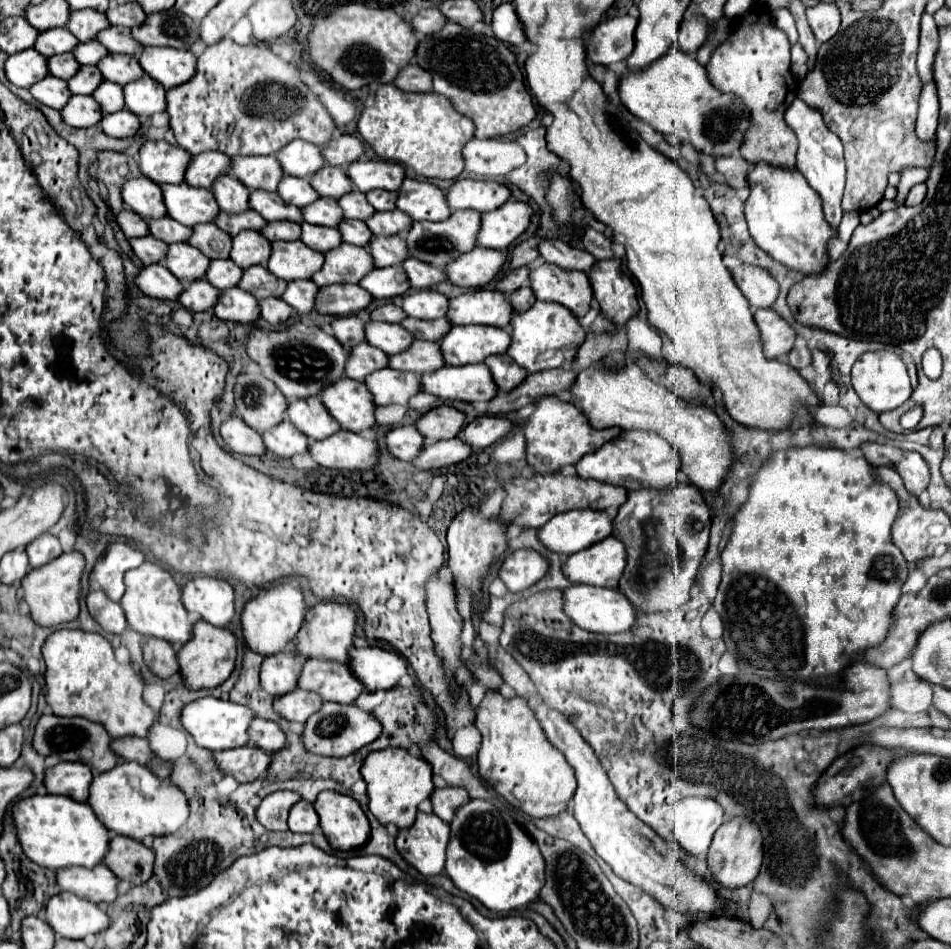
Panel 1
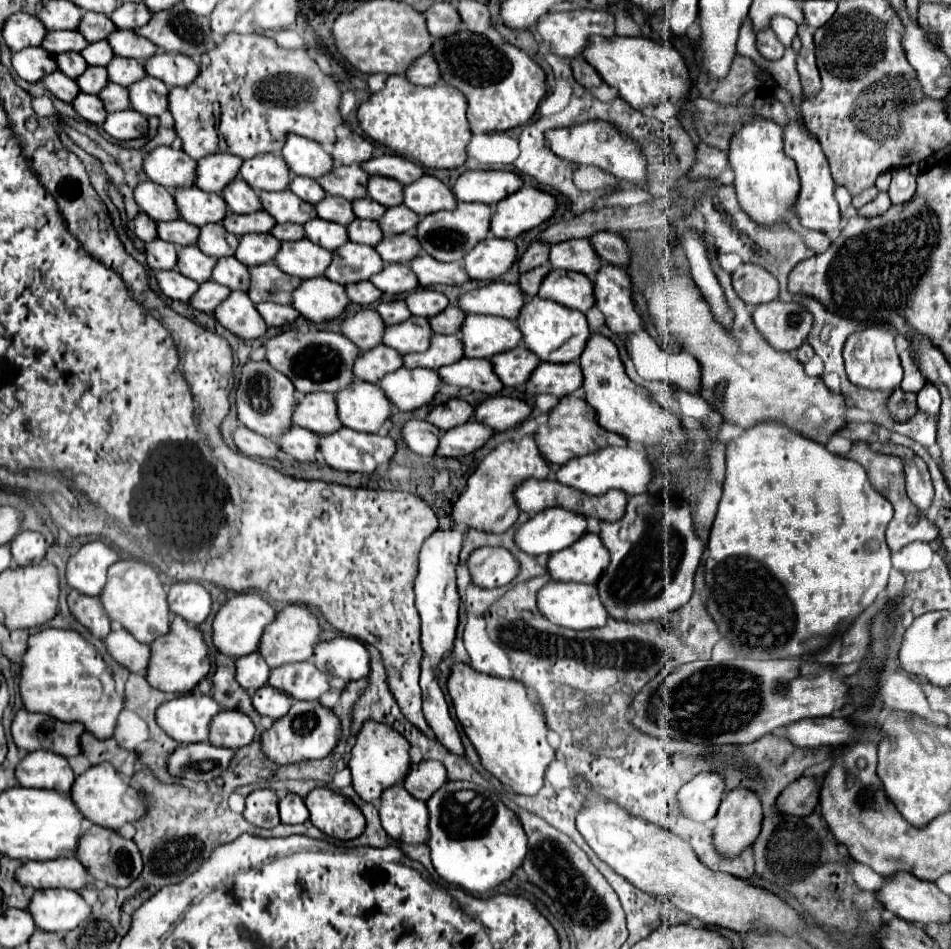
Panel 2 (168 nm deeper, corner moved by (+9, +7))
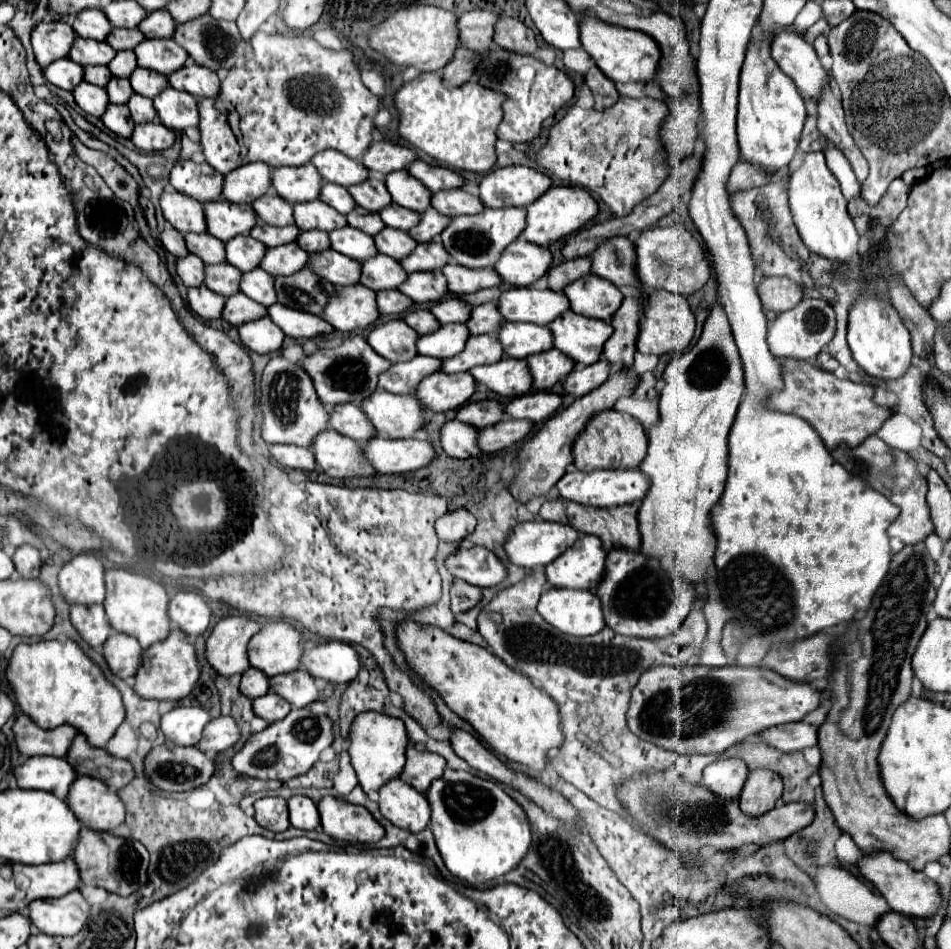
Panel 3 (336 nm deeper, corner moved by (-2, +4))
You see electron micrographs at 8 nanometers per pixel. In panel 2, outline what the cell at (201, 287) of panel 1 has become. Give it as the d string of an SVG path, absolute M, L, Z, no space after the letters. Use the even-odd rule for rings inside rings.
M210 280L210 282L200 284L198 292L190 300L190 306L196 308L196 310L200 310L200 312L212 314L216 310L216 306L220 302L224 302L224 298L228 298L228 294L230 294L230 290L226 286Z

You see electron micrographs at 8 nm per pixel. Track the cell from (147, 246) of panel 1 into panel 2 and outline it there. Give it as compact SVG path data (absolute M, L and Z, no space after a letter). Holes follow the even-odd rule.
M152 240L146 244L146 258L152 270L172 270L176 268L176 246L164 240Z

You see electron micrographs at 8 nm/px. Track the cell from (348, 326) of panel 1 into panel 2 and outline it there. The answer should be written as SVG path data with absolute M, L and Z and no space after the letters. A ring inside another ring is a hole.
M360 310L352 316L348 316L342 322L342 332L348 334L348 338L364 352L370 350L372 346L380 346L382 344L382 336L384 336L384 320L380 318L380 314L376 314L376 310Z

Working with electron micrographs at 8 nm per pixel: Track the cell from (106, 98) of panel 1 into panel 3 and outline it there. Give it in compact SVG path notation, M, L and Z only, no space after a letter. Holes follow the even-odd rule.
M133 93L127 101L129 113L133 123L143 123L143 121L153 121L155 119L155 109L151 109L151 99Z

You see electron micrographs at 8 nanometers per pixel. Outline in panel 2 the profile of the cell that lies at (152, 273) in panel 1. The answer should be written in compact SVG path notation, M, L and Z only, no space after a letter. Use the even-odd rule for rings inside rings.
M178 270L154 272L154 276L156 276L158 286L162 288L162 292L172 300L188 302L188 298L192 298L192 294L196 294L196 290L198 290L198 282L192 282L190 278L184 278Z

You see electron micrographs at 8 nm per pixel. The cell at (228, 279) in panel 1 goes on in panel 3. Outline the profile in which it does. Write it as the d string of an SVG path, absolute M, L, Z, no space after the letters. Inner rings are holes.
M255 267L253 271L247 271L241 275L239 289L253 301L269 307L275 303L275 287L273 277L265 273L261 267Z

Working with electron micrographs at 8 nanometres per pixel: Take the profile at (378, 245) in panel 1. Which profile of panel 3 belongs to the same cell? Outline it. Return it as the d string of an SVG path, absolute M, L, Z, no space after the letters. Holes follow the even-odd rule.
M439 239L429 243L419 243L411 255L403 257L399 263L407 273L413 271L435 271L441 269L449 261L447 251L443 249L443 243Z

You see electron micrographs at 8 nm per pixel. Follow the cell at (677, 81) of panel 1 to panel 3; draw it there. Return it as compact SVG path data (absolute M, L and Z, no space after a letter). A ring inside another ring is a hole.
M583 17L581 37L583 37L583 49L611 81L643 83L643 85L655 83L659 61L661 61L661 49L645 33L631 31L631 29L615 29L615 27L603 25L603 21L591 21L591 17Z

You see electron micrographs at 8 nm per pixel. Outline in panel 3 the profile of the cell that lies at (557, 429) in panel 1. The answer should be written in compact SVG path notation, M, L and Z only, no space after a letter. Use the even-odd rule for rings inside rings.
M615 409L601 411L589 419L585 429L573 443L573 463L579 471L611 469L611 467L637 467L647 453L647 437L641 423L625 413Z

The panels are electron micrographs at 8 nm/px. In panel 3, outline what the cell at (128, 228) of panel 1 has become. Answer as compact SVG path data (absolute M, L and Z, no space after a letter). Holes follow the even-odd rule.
M165 227L161 231L161 235L159 235L159 241L175 257L183 257L183 253L187 251L187 247L183 245L183 235L177 229L173 229L173 227Z

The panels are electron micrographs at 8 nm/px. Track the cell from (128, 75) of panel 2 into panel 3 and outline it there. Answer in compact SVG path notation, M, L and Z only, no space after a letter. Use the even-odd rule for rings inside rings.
M137 67L131 77L131 87L135 93L143 95L143 97L153 97L155 93L159 93L159 89L167 87L167 77L163 73L157 73L157 71L151 71L151 69L143 69L143 67Z

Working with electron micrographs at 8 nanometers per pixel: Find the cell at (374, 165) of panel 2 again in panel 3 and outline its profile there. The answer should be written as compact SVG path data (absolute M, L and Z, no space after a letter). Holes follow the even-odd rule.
M421 159L409 163L405 167L415 179L419 179L431 193L439 191L439 189L453 189L453 187L461 187L463 185L463 179L447 169L447 167L441 167L441 165L429 165Z

